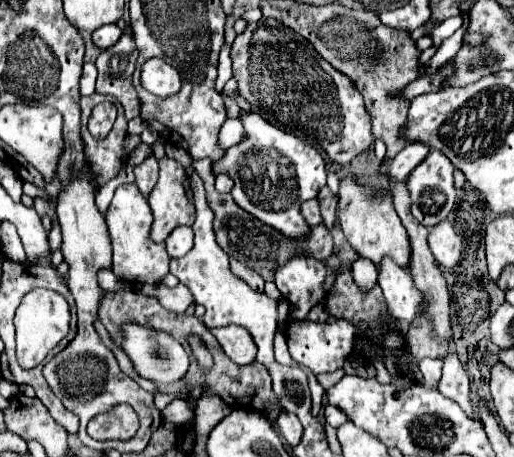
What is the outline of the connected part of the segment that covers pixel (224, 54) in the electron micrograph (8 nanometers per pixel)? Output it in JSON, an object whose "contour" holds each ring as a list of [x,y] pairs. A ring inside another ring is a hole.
{"contour":[[[223,46],[221,54],[219,54],[219,76],[215,80],[215,90],[223,92],[225,82],[231,78],[231,58],[229,58],[229,46]]]}

